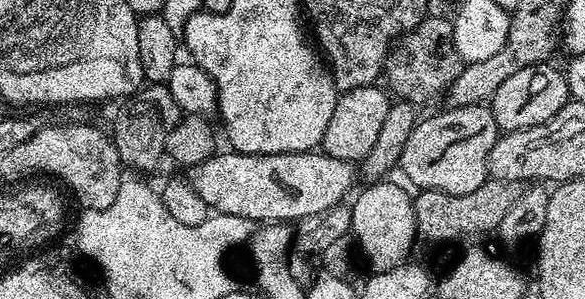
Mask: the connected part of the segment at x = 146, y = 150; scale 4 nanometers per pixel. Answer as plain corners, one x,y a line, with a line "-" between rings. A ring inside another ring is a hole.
154,83
143,86
118,113
110,136
125,168
150,171
165,154
168,133
184,117
182,110
170,95
167,84

